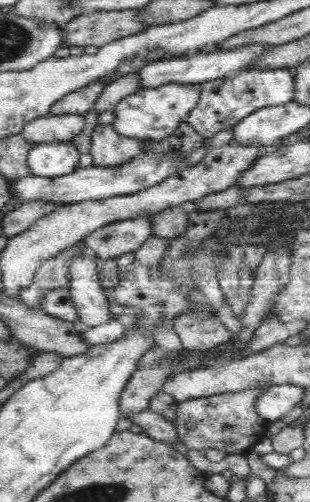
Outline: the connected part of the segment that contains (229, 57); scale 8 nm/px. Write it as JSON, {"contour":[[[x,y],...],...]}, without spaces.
{"contour":[[[243,47],[237,51],[211,51],[209,55],[189,55],[179,57],[177,60],[154,61],[147,64],[138,72],[140,75],[140,89],[155,89],[169,84],[197,84],[214,79],[226,77],[231,72],[239,71],[245,66],[251,65],[263,52],[265,47]]]}

